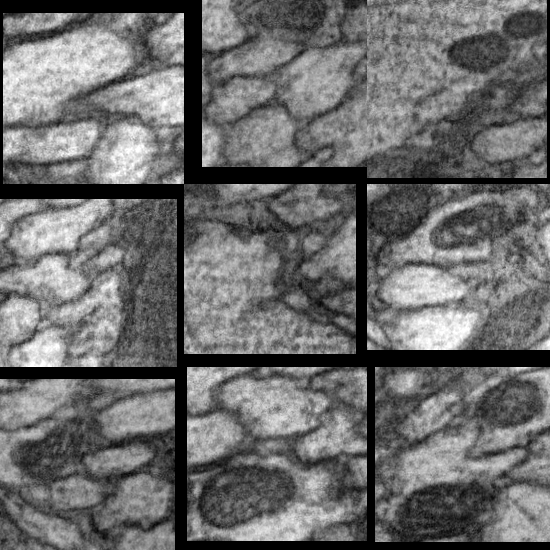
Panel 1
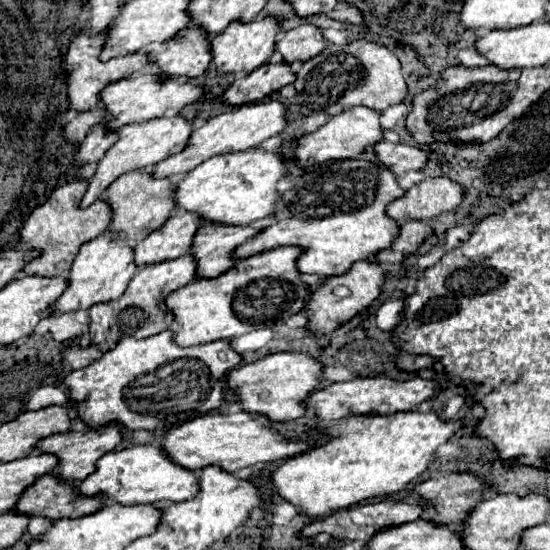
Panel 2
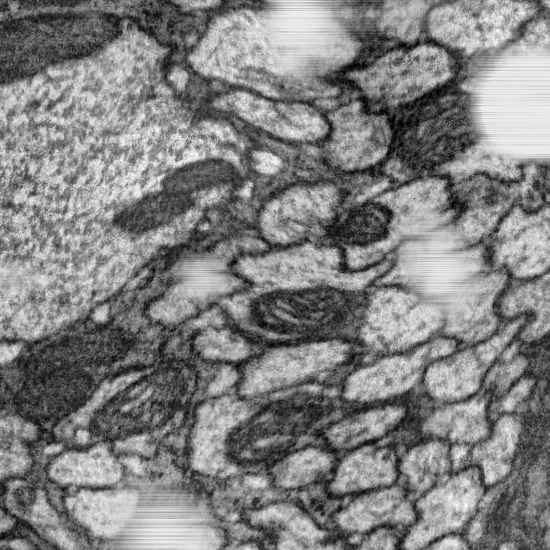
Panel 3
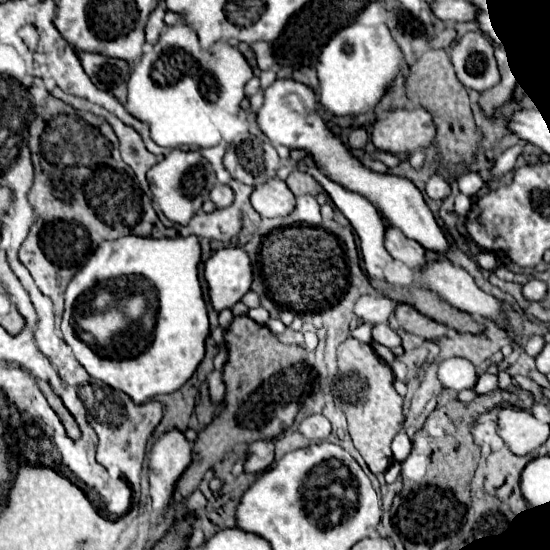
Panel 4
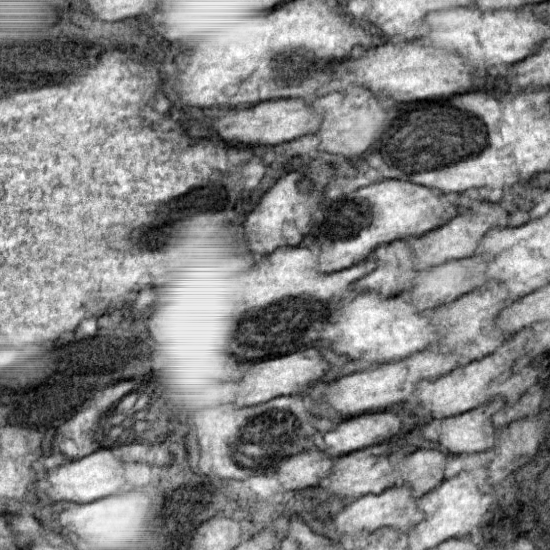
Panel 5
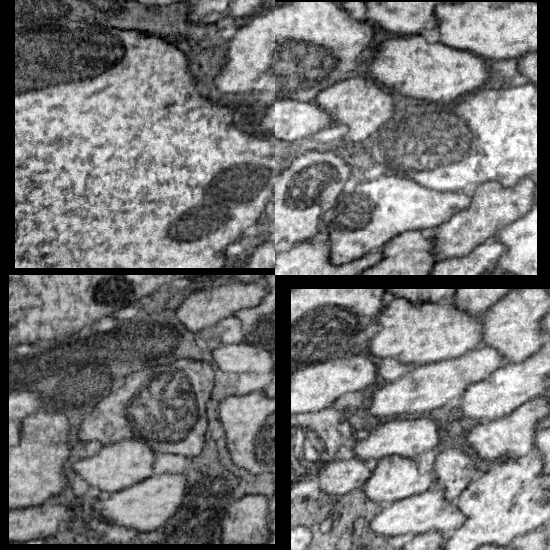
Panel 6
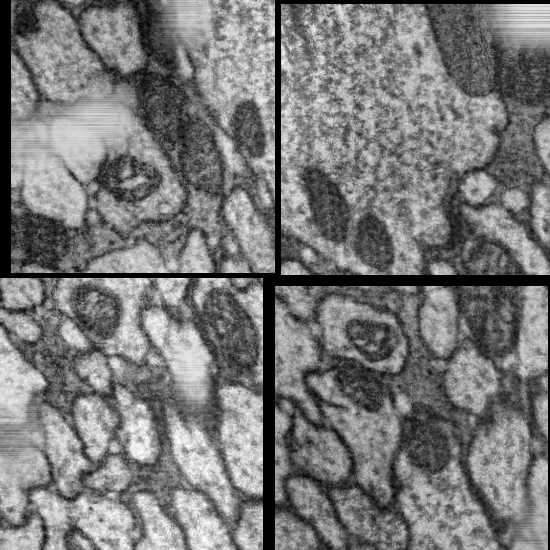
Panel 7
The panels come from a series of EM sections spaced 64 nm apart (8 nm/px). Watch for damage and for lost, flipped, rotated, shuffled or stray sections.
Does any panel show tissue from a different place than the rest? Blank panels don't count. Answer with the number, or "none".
4

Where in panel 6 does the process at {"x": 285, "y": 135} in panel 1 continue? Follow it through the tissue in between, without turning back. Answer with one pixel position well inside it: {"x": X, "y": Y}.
{"x": 514, "y": 326}

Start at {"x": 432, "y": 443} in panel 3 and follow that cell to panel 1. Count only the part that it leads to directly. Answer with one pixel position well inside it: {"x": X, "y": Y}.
{"x": 17, "y": 319}

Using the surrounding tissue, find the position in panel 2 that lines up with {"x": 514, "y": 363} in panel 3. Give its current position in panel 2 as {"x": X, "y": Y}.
{"x": 73, "y": 167}

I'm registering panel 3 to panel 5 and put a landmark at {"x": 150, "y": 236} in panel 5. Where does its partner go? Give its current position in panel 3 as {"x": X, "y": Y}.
{"x": 166, "y": 207}

